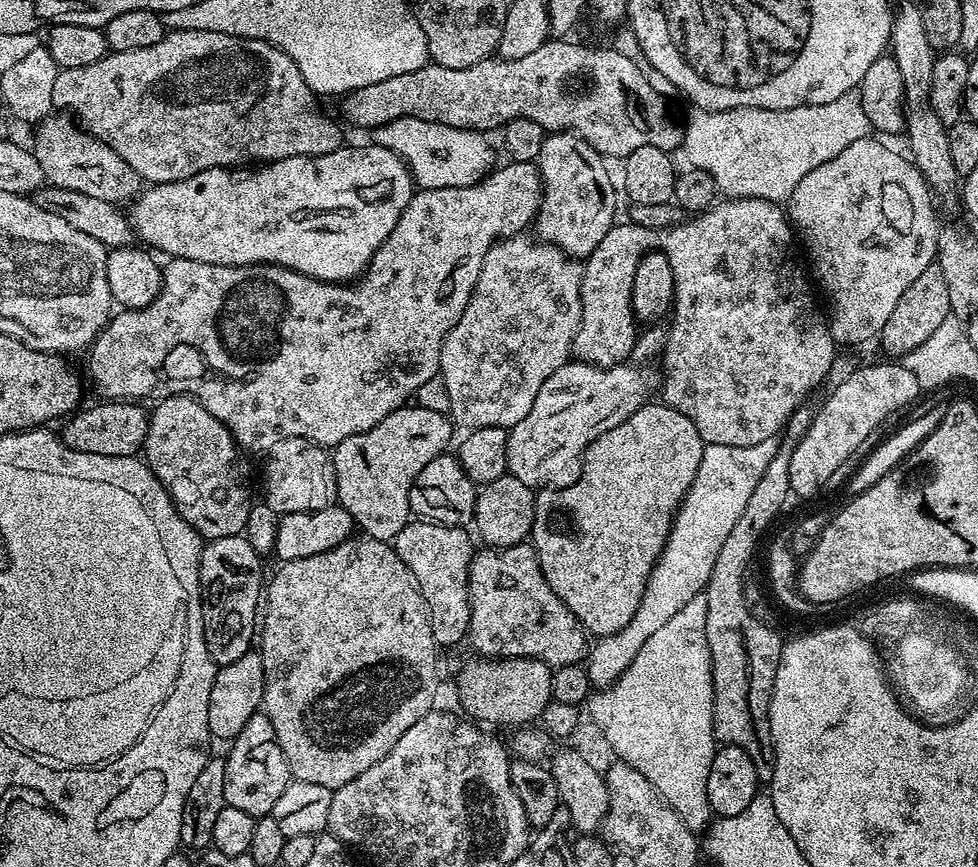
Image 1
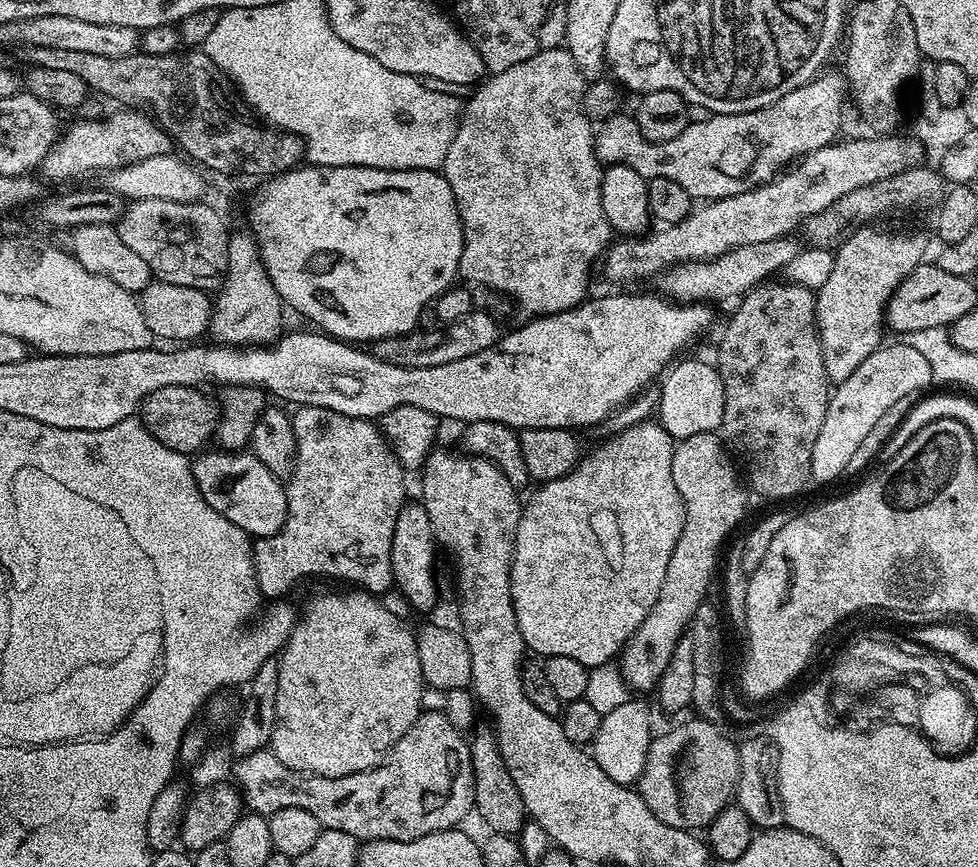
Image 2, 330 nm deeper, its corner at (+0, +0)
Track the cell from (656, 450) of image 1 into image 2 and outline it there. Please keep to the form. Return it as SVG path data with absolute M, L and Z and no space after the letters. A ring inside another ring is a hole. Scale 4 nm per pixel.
M655 419L644 420L641 424L632 424L621 430L617 436L612 436L601 448L585 455L574 470L570 470L562 478L554 478L550 482L540 484L537 492L523 505L516 541L512 543L512 565L510 566L510 598L514 602L514 618L518 622L520 636L524 640L525 649L529 653L537 652L537 657L547 658L561 656L575 658L589 670L607 665L620 656L624 644L635 634L643 620L650 614L651 607L659 596L662 580L666 575L670 556L682 534L684 524L683 500L674 486L671 473L671 458L674 439Z

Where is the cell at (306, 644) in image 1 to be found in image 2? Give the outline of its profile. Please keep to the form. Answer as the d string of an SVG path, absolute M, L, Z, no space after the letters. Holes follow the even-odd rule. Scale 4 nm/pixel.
M363 590L348 591L352 592L328 592L325 596L310 601L308 609L297 619L287 644L278 656L278 706L270 750L276 755L278 762L282 762L282 766L290 766L290 770L295 772L309 772L312 776L338 778L362 770L370 770L384 761L388 751L396 745L398 738L402 738L402 734L406 734L406 730L410 730L410 726L420 717L422 711L426 685L422 676L422 667L419 666L417 637L413 630L411 632L386 605L379 604L376 601L379 599L375 595Z

